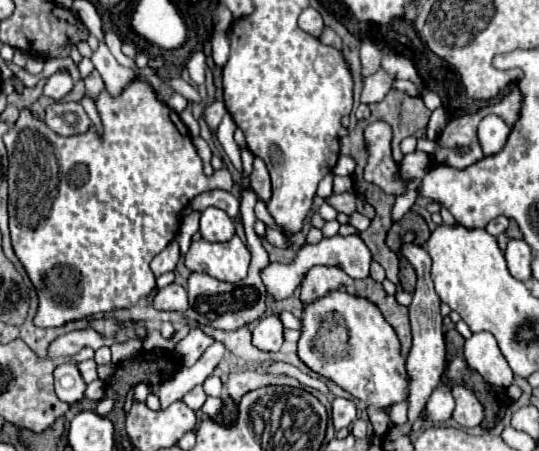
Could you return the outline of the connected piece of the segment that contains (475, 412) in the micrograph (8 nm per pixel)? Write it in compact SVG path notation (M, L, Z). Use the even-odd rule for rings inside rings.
M452 385L452 395L456 399L454 419L464 427L478 427L484 419L484 407L476 393L464 385Z

